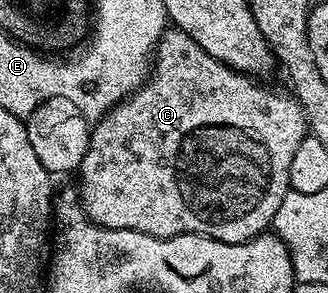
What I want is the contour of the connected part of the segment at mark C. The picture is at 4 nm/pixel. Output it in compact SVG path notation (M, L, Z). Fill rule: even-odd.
M178 30L164 32L153 53L153 71L149 82L136 88L126 100L119 101L98 121L99 125L95 124L90 129L88 152L77 169L77 177L83 183L81 207L88 221L100 224L103 228L128 228L141 234L159 236L162 240L181 234L197 234L226 244L243 244L254 236L266 233L272 227L277 210L289 191L289 162L293 162L297 146L301 146L304 136L309 132L307 113L298 100L287 96L282 96L271 88L262 88L252 77L235 71L228 64L222 64L217 58L201 50L201 46L193 42L189 34Z

